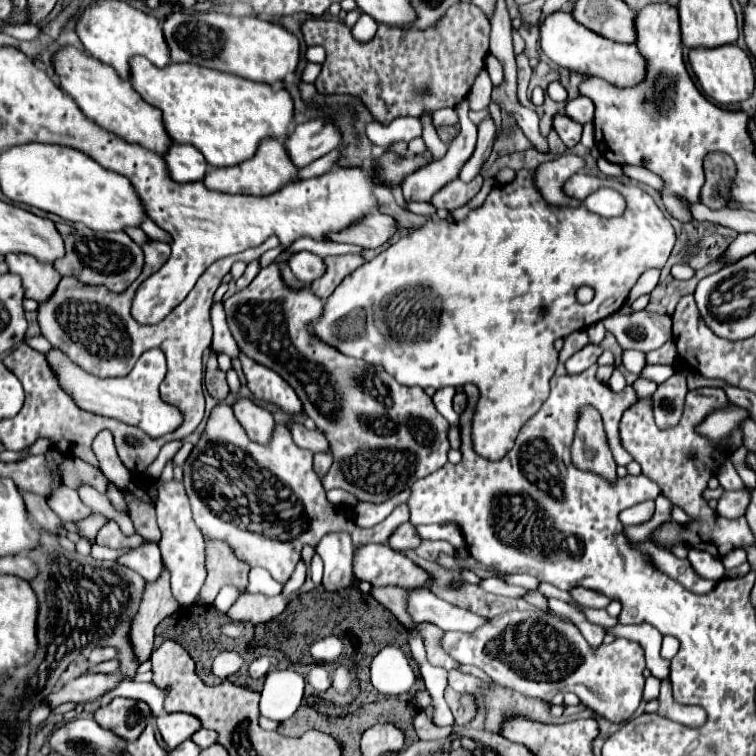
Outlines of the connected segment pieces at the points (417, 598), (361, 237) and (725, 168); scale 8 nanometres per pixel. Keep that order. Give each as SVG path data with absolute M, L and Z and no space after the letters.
M411 590L409 612L413 612L413 620L417 622L425 620L437 624L441 630L457 630L467 634L475 632L487 622L487 618L445 602L427 590Z
M377 210L369 212L369 220L357 224L357 228L349 228L349 232L333 236L333 242L349 242L363 248L381 248L395 232L397 232L395 218Z
M709 154L705 158L706 182L701 189L700 202L711 209L727 207L729 203L729 191L735 180L735 162L725 154Z

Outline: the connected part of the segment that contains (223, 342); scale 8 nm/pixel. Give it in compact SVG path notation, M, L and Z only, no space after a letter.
M221 302L213 304L211 308L211 322L213 322L213 340L211 340L211 350L217 354L227 354L229 358L237 360L239 358L239 348L229 332L227 320L225 320L225 312Z

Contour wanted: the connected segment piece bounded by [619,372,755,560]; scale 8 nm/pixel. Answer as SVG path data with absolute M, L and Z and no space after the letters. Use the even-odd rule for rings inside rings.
M681 372L681 374L673 374L669 380L665 380L663 384L657 386L655 394L651 396L651 406L653 406L653 412L649 408L649 398L643 398L623 414L621 428L619 428L621 440L623 440L625 448L629 450L629 454L633 456L633 460L641 464L643 474L661 488L661 494L667 496L673 504L681 506L681 510L685 510L691 516L691 522L687 522L687 524L679 524L679 522L661 524L653 532L651 540L663 548L673 548L675 544L683 542L691 548L709 552L713 558L719 558L719 560L725 558L735 548L755 544L753 530L749 528L749 524L743 516L735 518L735 520L723 518L717 510L711 510L707 506L707 500L703 498L707 480L717 476L721 464L729 458L729 450L723 446L717 446L707 436L701 436L697 432L697 426L711 412L731 406L725 390L723 388L687 390L685 372ZM653 416L655 416L655 422L653 422ZM681 416L683 416L683 420L681 420Z

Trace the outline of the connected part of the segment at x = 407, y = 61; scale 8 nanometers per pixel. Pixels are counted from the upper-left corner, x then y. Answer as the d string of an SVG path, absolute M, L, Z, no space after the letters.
M459 2L449 12L449 24L437 28L399 32L399 28L379 26L377 34L369 42L357 42L339 20L305 20L303 38L307 46L319 44L327 50L323 70L315 80L321 94L355 94L381 122L389 124L399 116L421 116L425 110L455 106L467 96L475 76L485 66L489 52L489 20L473 6Z

